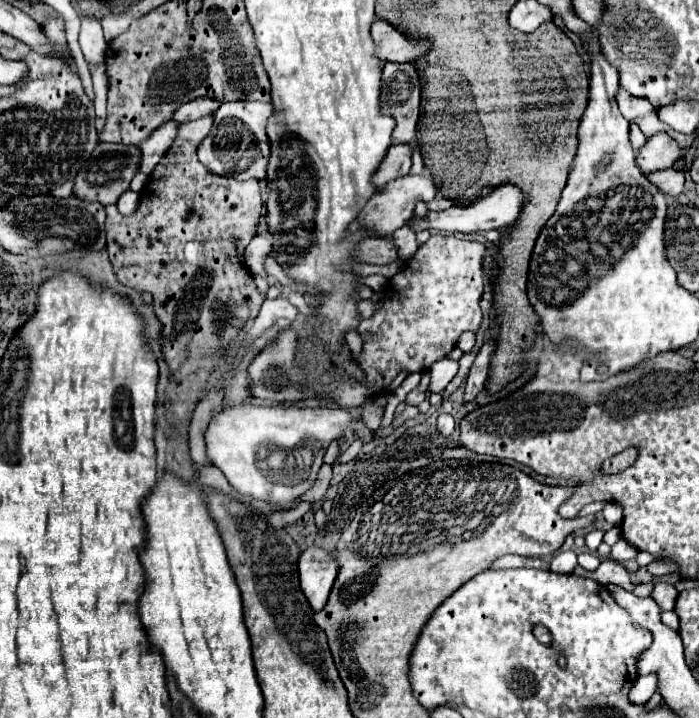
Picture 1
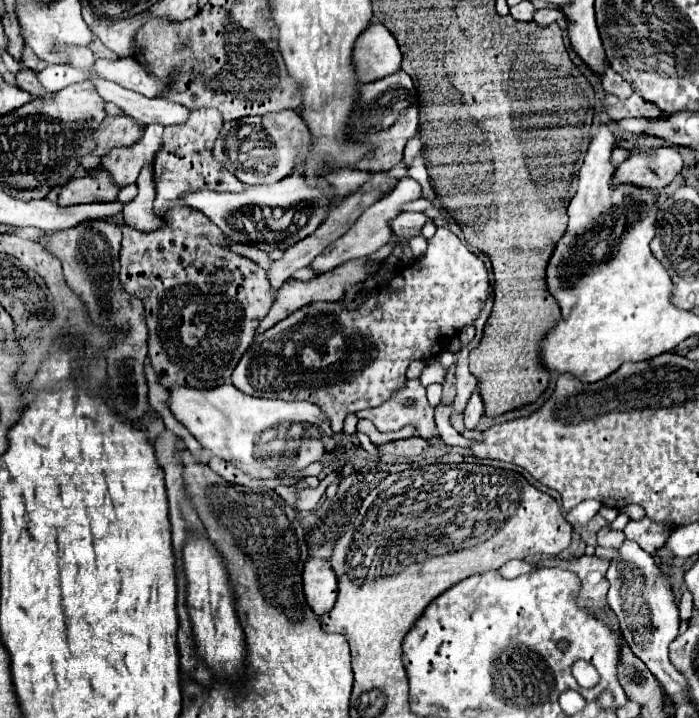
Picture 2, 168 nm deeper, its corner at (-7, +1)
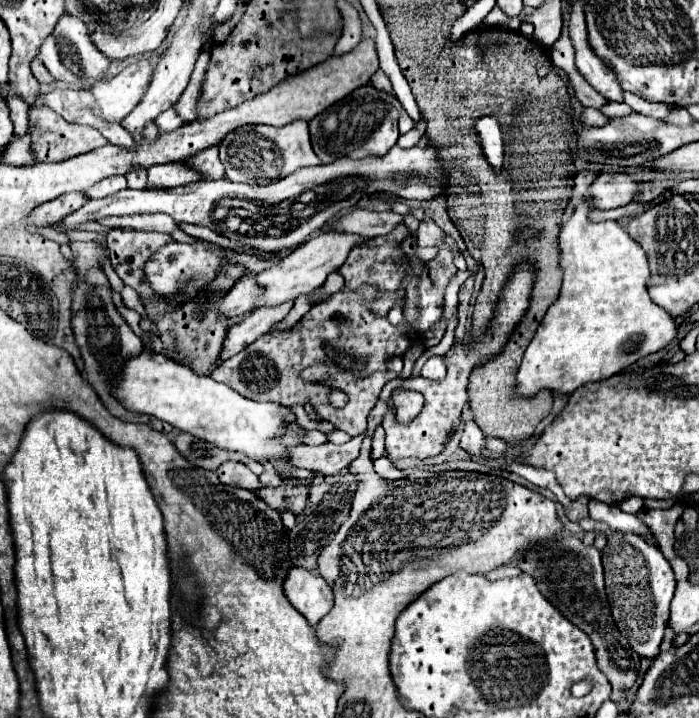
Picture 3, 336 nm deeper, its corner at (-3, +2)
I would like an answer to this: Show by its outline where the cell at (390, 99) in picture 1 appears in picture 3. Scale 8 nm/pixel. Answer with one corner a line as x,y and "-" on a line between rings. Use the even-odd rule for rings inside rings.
362,85
342,101
334,103
326,111
318,113
312,121
308,121
310,127
310,141
314,147
314,153
322,163
332,163
340,157
350,159
362,159
370,155
386,155
398,141
398,115
400,115
402,103
396,99
396,95
390,95
386,91
378,91
372,85

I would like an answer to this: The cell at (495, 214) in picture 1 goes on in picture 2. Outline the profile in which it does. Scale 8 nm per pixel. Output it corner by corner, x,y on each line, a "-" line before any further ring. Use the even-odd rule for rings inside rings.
402,212
398,214
398,218
392,220
392,232
400,238
412,238
412,236
418,236
422,226
428,222
430,218
424,214
424,212

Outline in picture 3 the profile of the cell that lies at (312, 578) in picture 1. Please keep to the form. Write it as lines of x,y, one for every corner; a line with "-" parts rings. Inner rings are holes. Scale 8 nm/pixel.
302,567
290,569
284,581
284,593
294,609
300,611
312,627
316,627
334,605
330,585
320,575
314,575

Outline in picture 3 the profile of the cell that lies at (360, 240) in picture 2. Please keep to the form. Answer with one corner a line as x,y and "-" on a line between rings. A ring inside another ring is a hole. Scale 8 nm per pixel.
320,231
318,235
314,235
312,239
308,239
306,243
302,243
300,247
296,247
292,253
284,255
280,259
278,265
262,271
256,275
256,283
262,285
264,293
262,297
256,301
254,309
258,307
276,307
282,305
284,301
294,301
298,295
304,293
312,293
314,289
322,287
326,277
332,271
338,271
340,265
346,261
350,249
354,245
358,245
360,241
366,241
358,235
346,235
346,233
332,233
332,231

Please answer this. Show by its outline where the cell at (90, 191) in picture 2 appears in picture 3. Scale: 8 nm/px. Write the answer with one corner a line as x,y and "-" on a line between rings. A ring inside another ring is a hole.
66,193
54,201
48,201
40,207
36,207
30,215
28,221
36,227
54,227
60,225
60,221
80,209
88,199
82,193

